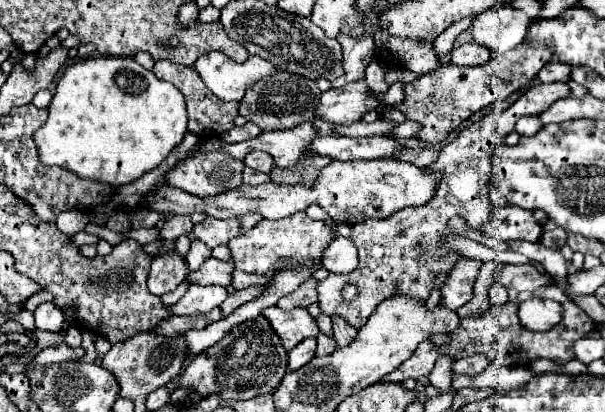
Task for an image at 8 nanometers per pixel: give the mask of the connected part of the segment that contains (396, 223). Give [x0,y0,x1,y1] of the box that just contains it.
[317,82,571,328]

